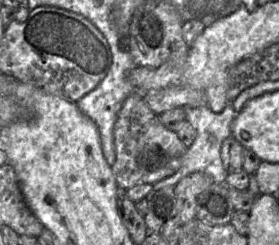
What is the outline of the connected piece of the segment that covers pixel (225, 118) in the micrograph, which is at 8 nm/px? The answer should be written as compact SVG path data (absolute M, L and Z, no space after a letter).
M231 104L220 112L215 113L208 107L183 107L188 120L196 131L196 138L193 144L186 150L182 156L181 165L178 171L169 177L163 178L153 184L153 190L157 190L166 186L174 187L179 180L193 172L205 172L214 183L223 184L228 172L222 166L220 150L223 142L231 136L231 124L238 112L236 112Z

